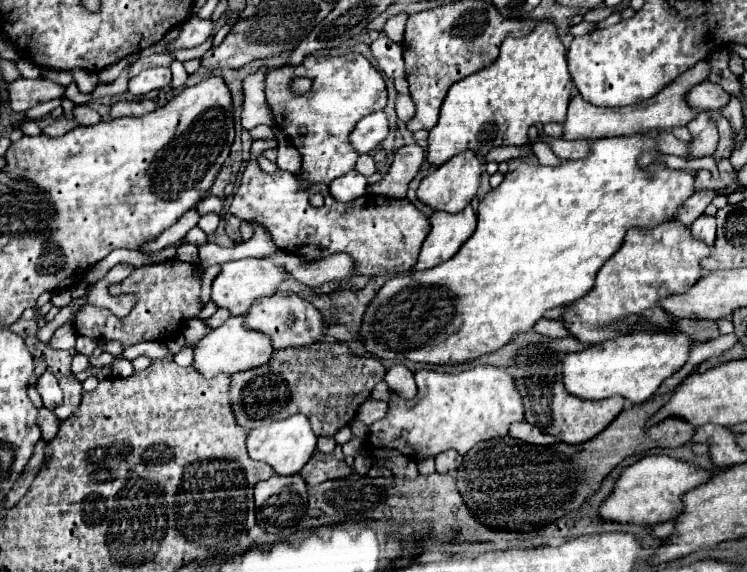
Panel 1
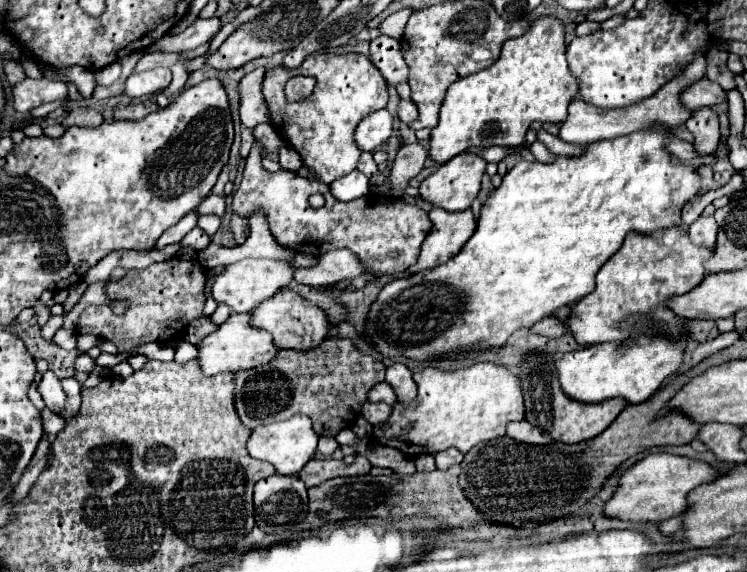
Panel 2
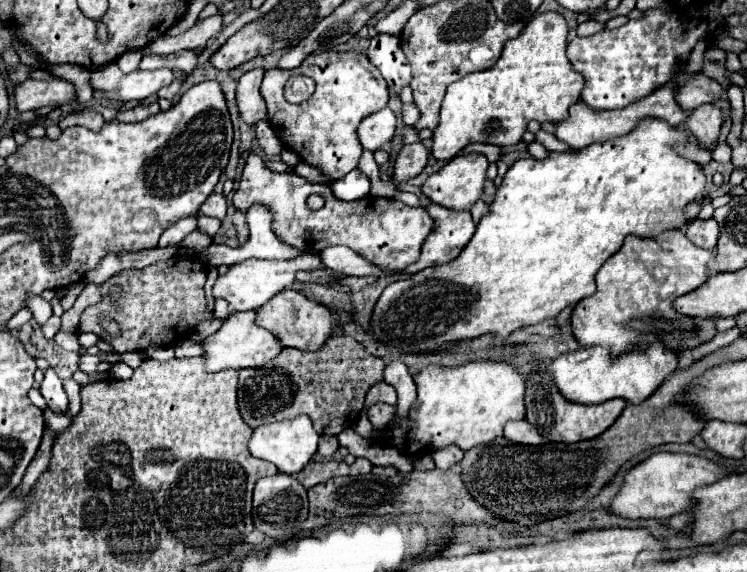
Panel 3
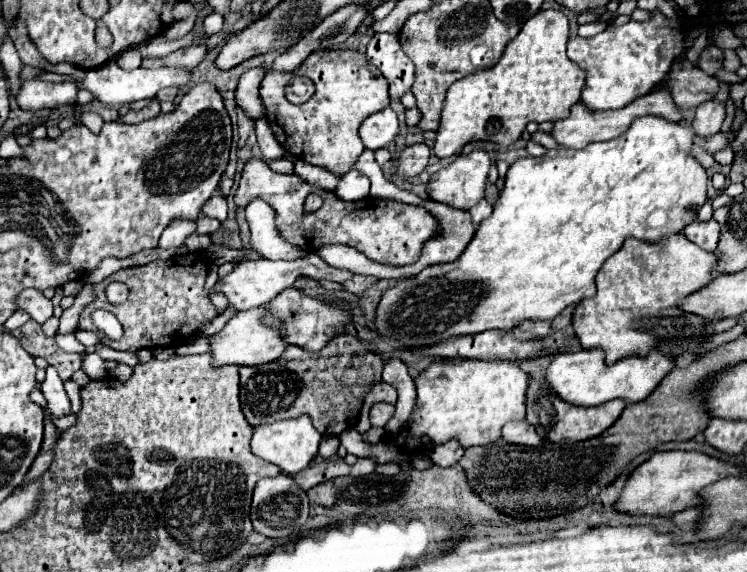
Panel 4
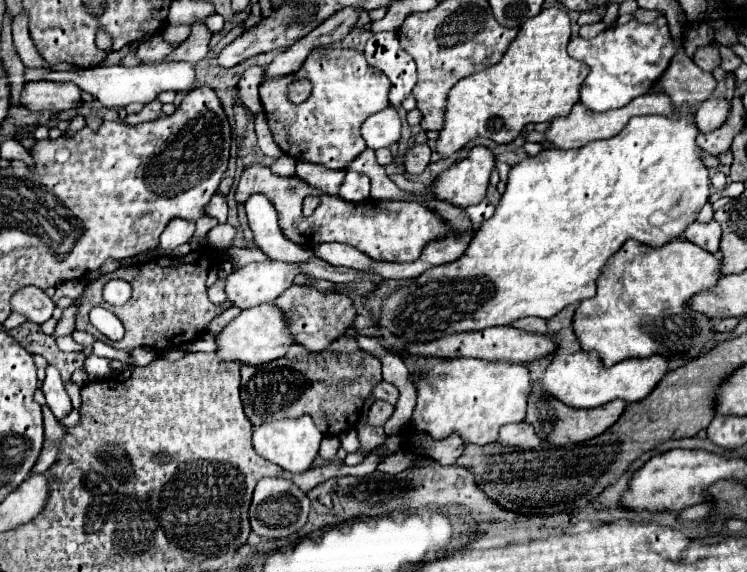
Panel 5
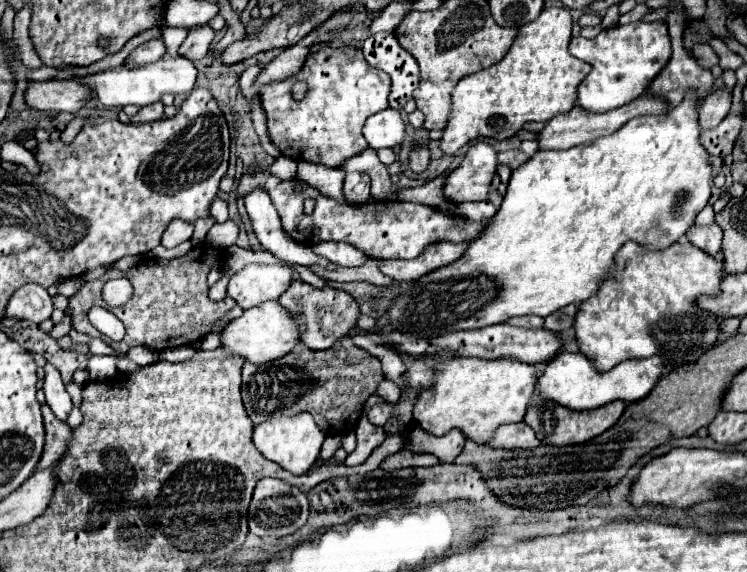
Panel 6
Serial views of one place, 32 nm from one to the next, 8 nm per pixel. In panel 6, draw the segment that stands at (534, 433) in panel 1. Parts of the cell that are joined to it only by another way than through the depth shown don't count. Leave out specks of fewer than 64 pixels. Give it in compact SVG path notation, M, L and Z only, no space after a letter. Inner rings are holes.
M518 422L500 426L488 444L496 444L496 448L536 448L540 440L526 422Z

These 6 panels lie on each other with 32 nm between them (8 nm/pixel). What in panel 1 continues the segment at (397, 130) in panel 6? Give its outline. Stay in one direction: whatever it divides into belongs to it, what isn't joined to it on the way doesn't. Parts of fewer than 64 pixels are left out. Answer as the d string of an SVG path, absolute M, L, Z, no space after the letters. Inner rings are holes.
M384 112L364 116L350 132L350 144L358 154L372 152L388 136L388 118Z

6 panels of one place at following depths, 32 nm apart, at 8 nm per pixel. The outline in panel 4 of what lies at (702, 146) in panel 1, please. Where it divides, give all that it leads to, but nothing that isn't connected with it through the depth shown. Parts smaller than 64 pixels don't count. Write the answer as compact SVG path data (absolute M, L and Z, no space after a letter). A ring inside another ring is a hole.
M710 100L710 102L704 102L700 104L696 110L694 110L694 116L690 120L690 126L692 130L702 136L702 138L712 138L714 134L720 132L722 128L722 122L724 122L724 106L718 104L718 100Z

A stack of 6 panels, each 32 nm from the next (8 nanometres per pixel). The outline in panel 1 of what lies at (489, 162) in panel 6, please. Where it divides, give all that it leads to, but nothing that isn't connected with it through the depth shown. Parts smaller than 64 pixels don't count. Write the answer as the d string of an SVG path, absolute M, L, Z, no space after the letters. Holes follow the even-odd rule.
M458 152L454 154L446 164L438 166L434 172L430 172L418 186L416 196L422 204L430 206L432 210L442 210L442 212L460 212L464 210L470 200L476 196L478 184L480 184L480 174L484 170L484 162L476 158L472 152Z

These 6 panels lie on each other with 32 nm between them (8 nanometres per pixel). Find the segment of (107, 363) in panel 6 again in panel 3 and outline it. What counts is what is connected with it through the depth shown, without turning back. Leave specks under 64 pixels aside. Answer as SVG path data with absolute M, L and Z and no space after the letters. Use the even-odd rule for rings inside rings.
M82 354L78 360L78 368L90 376L96 376L96 368L100 366L98 356L90 356L90 354Z

